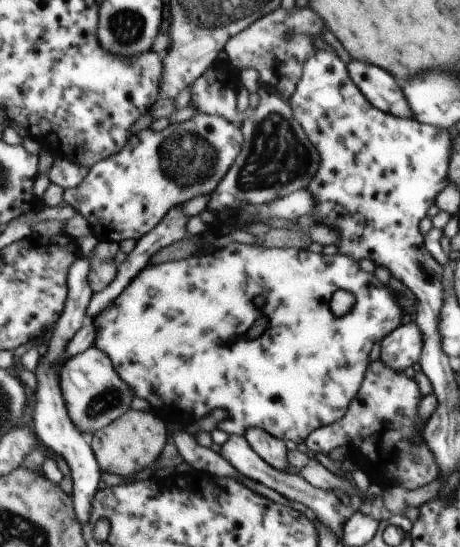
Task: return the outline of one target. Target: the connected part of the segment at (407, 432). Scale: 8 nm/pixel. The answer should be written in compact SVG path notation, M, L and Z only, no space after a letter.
M380 359L375 360L368 364L359 392L351 400L343 418L314 430L307 436L304 443L310 449L311 455L322 453L327 456L331 450L345 446L350 450L350 454L357 452L365 456L364 471L368 474L371 483L379 484L383 490L389 486L401 486L407 490L415 490L433 482L439 476L439 466L435 462L435 456L423 440L423 430L426 424L421 424L417 418L417 406L423 397L415 380L407 377L403 372L391 370Z

